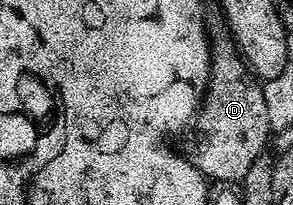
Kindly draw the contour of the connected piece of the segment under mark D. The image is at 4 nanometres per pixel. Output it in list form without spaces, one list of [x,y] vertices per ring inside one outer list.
[[[213,31],[210,36],[212,50],[212,69],[208,75],[208,83],[204,89],[203,101],[194,117],[196,141],[192,144],[190,159],[192,165],[209,181],[234,180],[243,181],[244,175],[254,166],[259,156],[265,155],[264,147],[268,144],[270,129],[266,118],[266,98],[261,81],[253,76],[252,69],[244,62],[235,42],[227,31]]]

